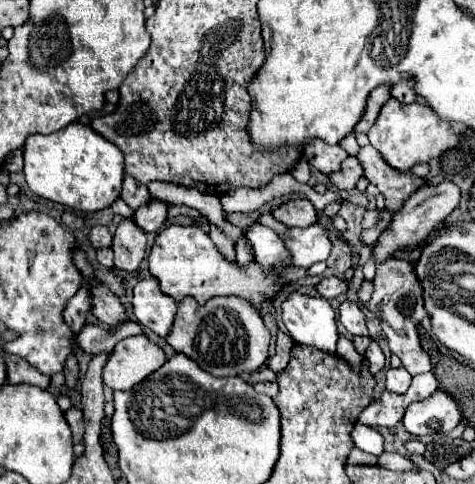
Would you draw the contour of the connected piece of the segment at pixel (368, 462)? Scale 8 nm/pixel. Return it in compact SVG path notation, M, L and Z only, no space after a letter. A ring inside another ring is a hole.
M354 448L348 456L348 464L352 464L352 466L378 466L378 458Z

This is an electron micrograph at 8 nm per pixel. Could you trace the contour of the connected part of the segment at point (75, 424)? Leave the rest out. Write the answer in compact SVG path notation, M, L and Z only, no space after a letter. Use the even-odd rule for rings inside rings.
M70 408L68 412L64 412L64 418L68 422L68 426L72 428L72 440L74 440L74 454L80 456L84 450L82 444L82 436L84 436L84 420L82 420L82 412L78 408Z

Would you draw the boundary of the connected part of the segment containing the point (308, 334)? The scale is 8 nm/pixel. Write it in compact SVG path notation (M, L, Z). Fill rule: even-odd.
M290 292L282 302L282 322L298 344L310 344L324 352L336 352L336 314L326 298Z

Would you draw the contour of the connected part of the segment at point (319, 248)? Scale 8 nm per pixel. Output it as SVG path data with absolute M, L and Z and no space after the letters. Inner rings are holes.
M312 224L308 228L290 228L286 234L282 234L282 240L292 254L292 262L302 268L324 262L332 252L332 242L320 224Z

